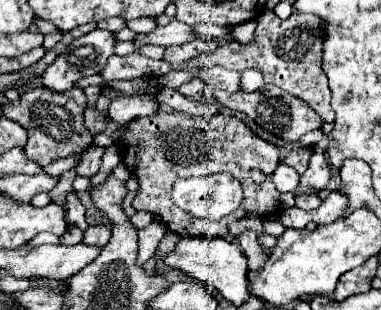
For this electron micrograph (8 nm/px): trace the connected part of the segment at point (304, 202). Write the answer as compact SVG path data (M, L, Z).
M300 195L296 197L296 207L298 209L304 209L304 211L310 211L314 207L318 207L322 203L322 199L318 195Z

